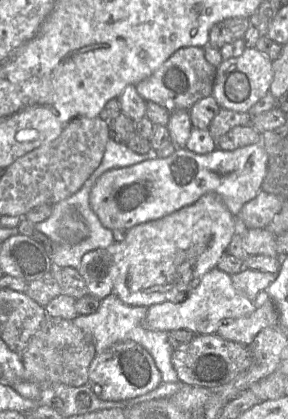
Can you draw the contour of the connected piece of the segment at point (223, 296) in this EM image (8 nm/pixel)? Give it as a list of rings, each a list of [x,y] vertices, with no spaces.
[[[216,267],[201,277],[199,284],[188,292],[184,301],[149,306],[143,327],[152,331],[187,329],[196,335],[215,334],[225,320],[247,316],[269,299],[271,298],[266,290],[259,292],[256,297],[247,297],[234,287],[230,274]]]

